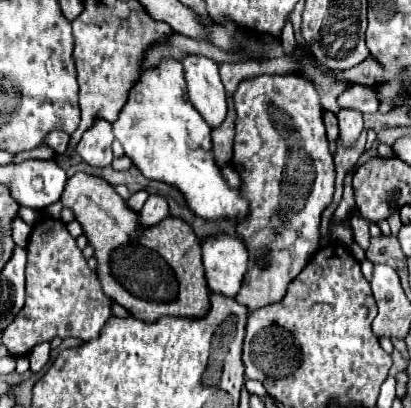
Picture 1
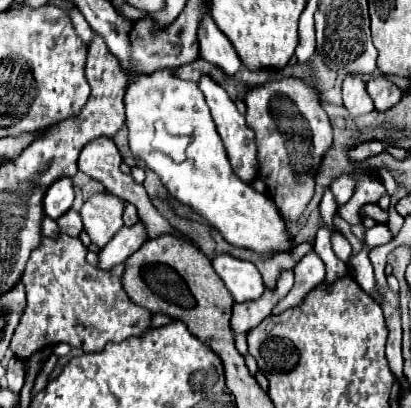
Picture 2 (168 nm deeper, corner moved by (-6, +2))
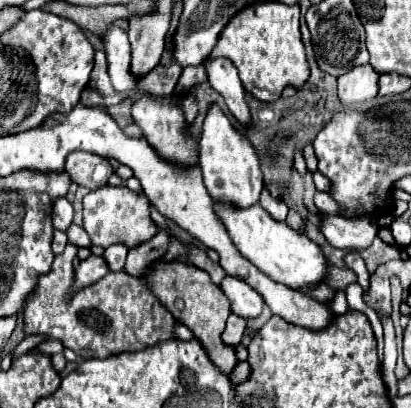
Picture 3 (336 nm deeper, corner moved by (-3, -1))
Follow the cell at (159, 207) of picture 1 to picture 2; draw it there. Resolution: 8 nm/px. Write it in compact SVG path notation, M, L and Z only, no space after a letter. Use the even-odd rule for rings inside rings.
M137 223L135 227L121 227L119 235L107 243L99 251L99 269L111 271L115 265L125 263L127 257L131 257L141 245L145 243L145 227L143 223Z

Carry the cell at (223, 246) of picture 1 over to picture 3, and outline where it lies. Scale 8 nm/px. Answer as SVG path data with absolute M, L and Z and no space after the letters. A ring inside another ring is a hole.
M226 274L220 288L228 296L228 300L232 304L232 312L236 316L254 318L262 312L262 304L264 304L262 296L252 286L248 286L248 282L244 282L242 278L234 278L234 276Z

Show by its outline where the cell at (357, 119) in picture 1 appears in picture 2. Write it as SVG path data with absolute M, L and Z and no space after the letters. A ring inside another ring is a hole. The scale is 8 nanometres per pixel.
M347 75L343 81L343 105L353 115L365 115L371 113L375 107L371 103L371 97L367 95L365 81L359 75Z

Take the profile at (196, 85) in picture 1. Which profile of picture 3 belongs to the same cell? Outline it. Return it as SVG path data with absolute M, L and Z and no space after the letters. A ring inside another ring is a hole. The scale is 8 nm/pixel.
M210 104L204 118L200 138L200 168L204 174L204 184L214 200L234 202L236 206L252 206L258 202L264 188L258 154L248 136L232 126L218 104Z

